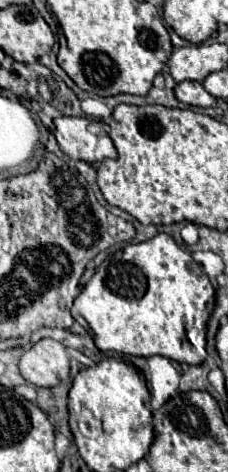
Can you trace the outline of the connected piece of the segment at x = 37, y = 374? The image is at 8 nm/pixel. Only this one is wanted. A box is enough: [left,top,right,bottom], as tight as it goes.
[19,338,69,386]

